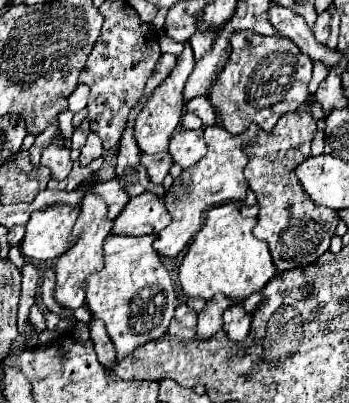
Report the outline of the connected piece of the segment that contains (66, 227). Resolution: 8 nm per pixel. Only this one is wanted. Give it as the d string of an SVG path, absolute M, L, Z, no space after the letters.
M54 205L46 211L32 213L20 251L34 261L50 261L68 251L78 237L72 237L80 207Z

